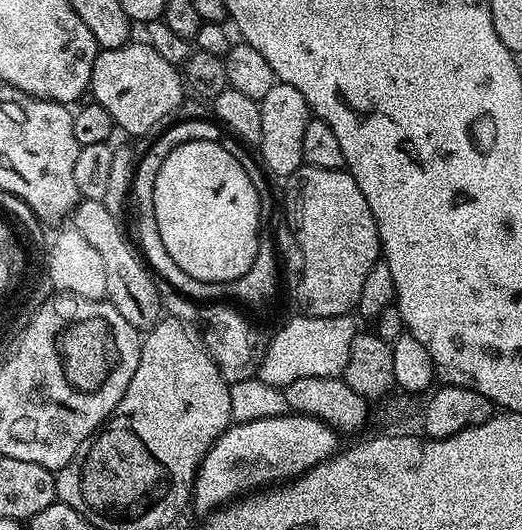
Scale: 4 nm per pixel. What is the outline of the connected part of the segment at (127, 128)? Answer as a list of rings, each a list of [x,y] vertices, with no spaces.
[[[129,42],[120,48],[105,48],[97,51],[90,85],[91,99],[95,103],[101,104],[110,114],[113,125],[119,131],[121,128],[122,131],[129,132],[132,136],[140,136],[143,132],[150,131],[159,120],[166,119],[183,102],[184,92],[186,93],[181,69],[175,64],[166,62],[166,58],[162,58],[162,54],[158,54],[158,50],[154,50],[151,44],[136,43]]]

